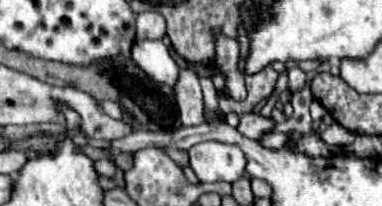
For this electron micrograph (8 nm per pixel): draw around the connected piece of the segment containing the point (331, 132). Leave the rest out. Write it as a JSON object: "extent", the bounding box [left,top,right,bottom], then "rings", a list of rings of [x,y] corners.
{"extent":[322,123,356,147],"rings":[[[334,123],[334,125],[330,125],[330,127],[326,127],[326,129],[322,131],[322,139],[324,139],[326,143],[338,145],[338,147],[350,145],[350,143],[354,141],[354,137],[356,137],[356,135],[354,135],[352,131],[344,129],[344,127],[338,125],[338,123]]]}

